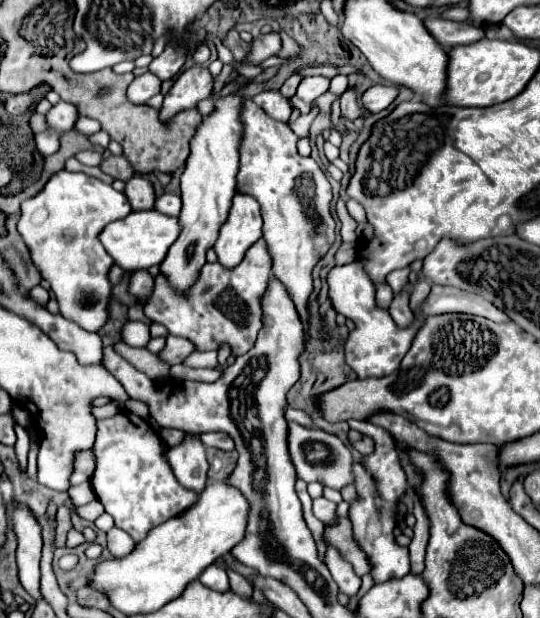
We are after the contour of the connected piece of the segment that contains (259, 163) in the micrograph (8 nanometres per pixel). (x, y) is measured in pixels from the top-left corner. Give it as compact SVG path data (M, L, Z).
M253 100L245 102L241 118L245 136L239 148L241 166L237 174L237 192L251 194L261 204L263 238L273 256L273 274L289 290L305 324L307 298L313 290L311 270L335 240L335 222L329 212L331 184L313 158L299 156L299 136L287 122L271 120Z

